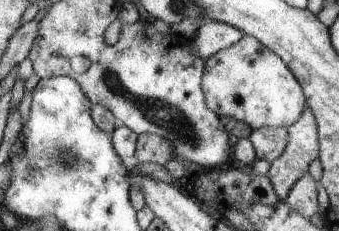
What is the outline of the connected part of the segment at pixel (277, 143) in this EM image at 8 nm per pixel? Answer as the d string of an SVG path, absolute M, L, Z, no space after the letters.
M263 127L252 130L248 139L255 149L257 159L273 162L283 154L289 138L288 128Z

